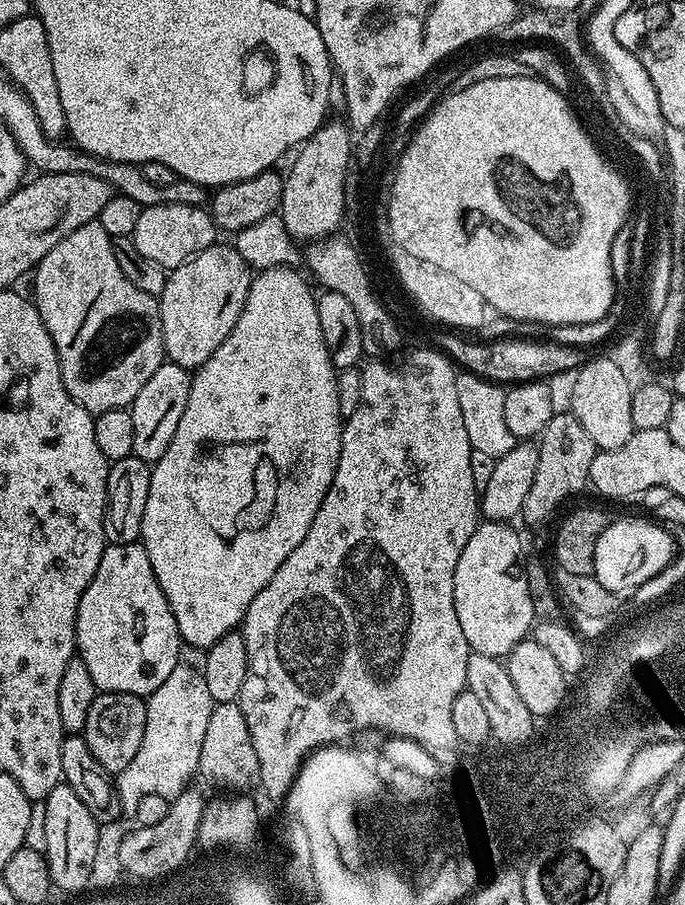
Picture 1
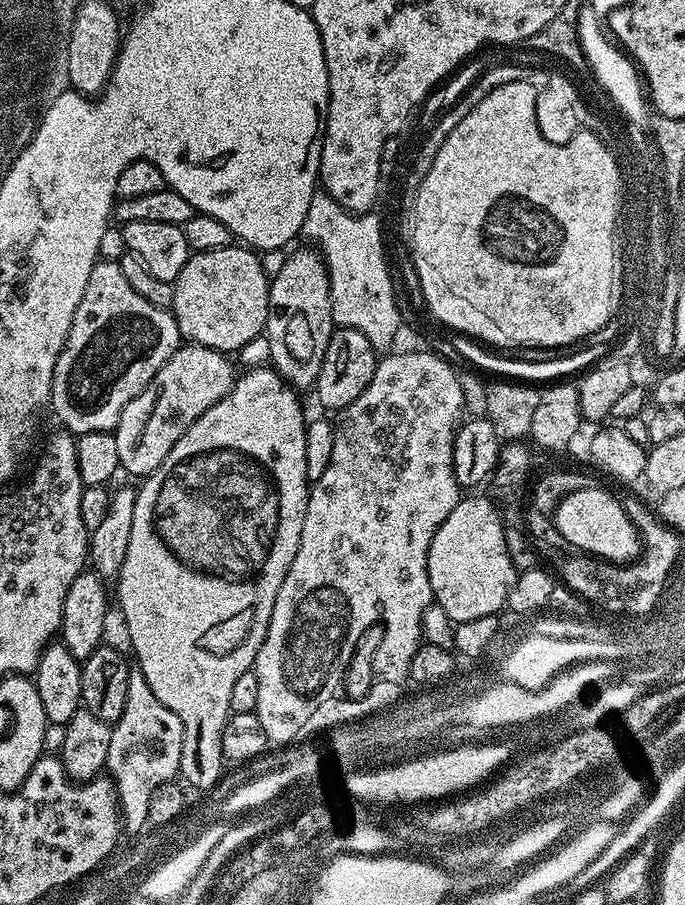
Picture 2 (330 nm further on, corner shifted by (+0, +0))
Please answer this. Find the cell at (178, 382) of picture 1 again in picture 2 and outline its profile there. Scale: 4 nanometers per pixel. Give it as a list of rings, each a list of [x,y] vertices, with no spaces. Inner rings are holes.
[[[181,343],[176,353],[154,374],[154,378],[122,410],[114,435],[118,442],[120,467],[126,473],[147,478],[174,450],[174,442],[230,391],[234,383],[232,364],[223,352],[201,344]]]

